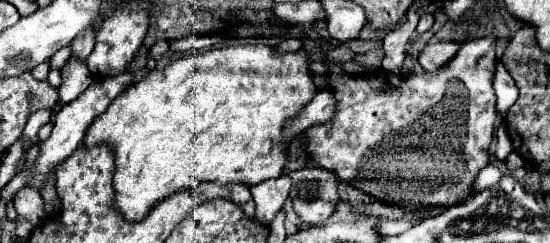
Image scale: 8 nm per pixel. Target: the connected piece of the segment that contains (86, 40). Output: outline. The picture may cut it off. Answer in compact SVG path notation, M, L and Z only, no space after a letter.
M87 31L85 35L79 35L79 39L73 39L73 43L71 43L71 57L79 59L81 63L87 63L89 53L93 51L93 43L95 43L93 31Z

